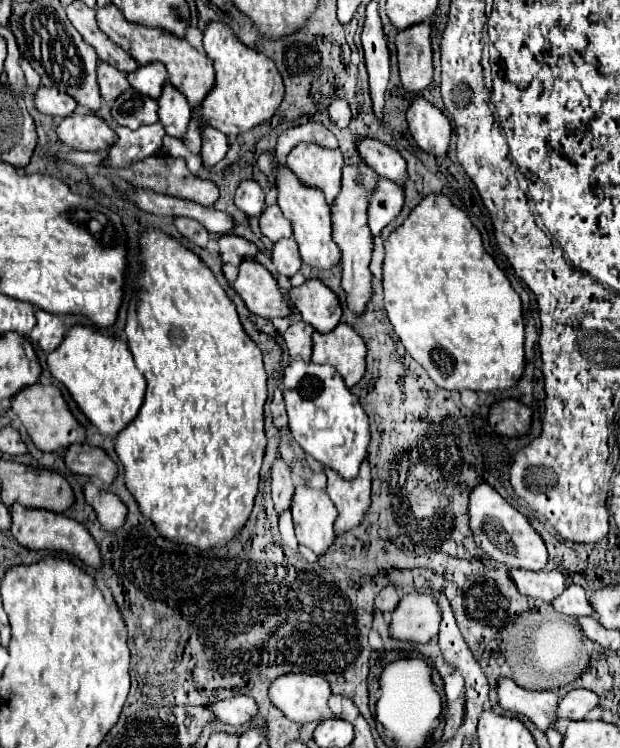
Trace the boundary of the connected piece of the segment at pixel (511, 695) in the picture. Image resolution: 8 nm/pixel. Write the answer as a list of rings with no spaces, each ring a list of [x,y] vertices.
[[[500,678],[498,680],[498,704],[500,708],[510,714],[510,716],[526,716],[528,720],[532,720],[542,732],[550,726],[556,724],[556,704],[558,704],[558,696],[554,696],[548,690],[526,690],[522,686],[518,686],[512,678]]]

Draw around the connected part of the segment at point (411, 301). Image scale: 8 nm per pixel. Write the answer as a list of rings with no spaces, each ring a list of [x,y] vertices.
[[[430,194],[412,210],[412,214],[404,220],[404,224],[386,238],[384,248],[386,248],[386,258],[384,258],[384,280],[382,282],[384,282],[384,306],[386,306],[386,312],[388,312],[388,318],[390,318],[392,326],[394,326],[396,336],[404,344],[406,352],[428,372],[432,382],[438,388],[454,390],[454,392],[462,392],[462,390],[502,392],[502,390],[510,390],[512,386],[516,386],[522,380],[522,374],[524,374],[524,318],[522,318],[522,300],[520,300],[518,292],[510,286],[510,280],[504,276],[504,272],[496,266],[494,258],[484,250],[480,232],[472,226],[468,216],[460,208],[456,208],[446,196]]]

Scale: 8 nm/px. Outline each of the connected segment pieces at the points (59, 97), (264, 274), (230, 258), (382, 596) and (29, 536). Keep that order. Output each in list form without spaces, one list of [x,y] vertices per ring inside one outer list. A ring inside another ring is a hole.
[[[40,86],[36,90],[34,102],[36,102],[36,108],[42,114],[58,116],[58,118],[64,118],[64,116],[72,114],[74,108],[76,108],[76,102],[72,100],[72,96],[60,92],[56,88],[46,88],[46,86]]]
[[[244,260],[238,270],[238,278],[232,286],[252,314],[268,320],[290,314],[290,308],[284,302],[274,276],[262,264],[256,260]]]
[[[236,234],[220,236],[220,258],[222,258],[222,262],[238,266],[244,258],[254,258],[256,252],[258,252],[258,246],[248,242],[246,238],[240,238]]]
[[[386,586],[386,588],[382,588],[382,592],[376,596],[374,610],[382,612],[382,614],[388,614],[388,612],[392,612],[392,610],[396,608],[398,600],[400,600],[398,590],[396,590],[394,586]]]
[[[14,504],[10,508],[12,512],[12,536],[16,538],[16,542],[20,542],[22,546],[30,548],[30,550],[48,550],[48,552],[62,552],[68,556],[74,556],[78,560],[82,560],[86,566],[92,568],[100,568],[102,564],[102,552],[96,544],[96,540],[92,538],[92,534],[84,528],[84,524],[66,518],[64,514],[56,514],[56,512],[48,512],[48,510],[30,510],[24,508],[20,504]]]

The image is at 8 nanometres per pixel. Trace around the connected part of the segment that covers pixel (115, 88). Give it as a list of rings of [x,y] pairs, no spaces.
[[[98,62],[98,86],[100,86],[100,94],[104,100],[114,100],[116,96],[120,96],[120,92],[128,90],[130,84],[128,84],[128,78],[122,70],[118,68],[112,68],[104,62]]]

